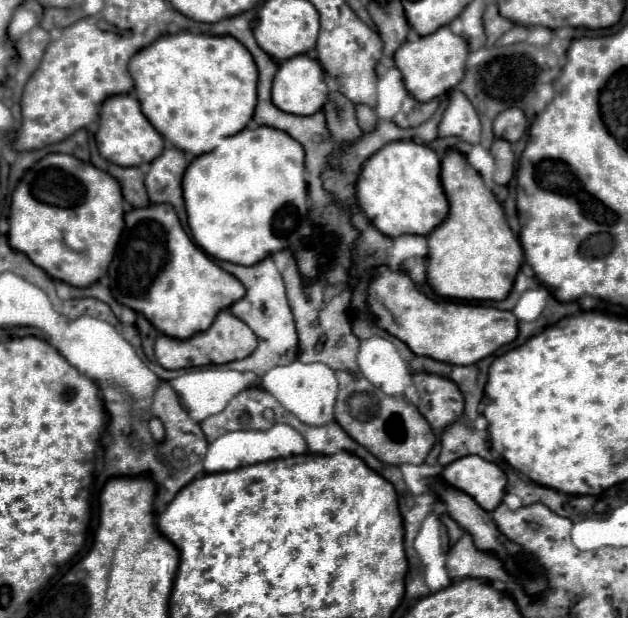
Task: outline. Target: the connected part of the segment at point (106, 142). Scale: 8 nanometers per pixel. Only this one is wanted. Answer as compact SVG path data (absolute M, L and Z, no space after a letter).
M114 95L108 97L100 111L100 129L94 135L100 155L120 167L134 167L140 163L150 163L164 149L162 135L144 117L138 99L134 95Z

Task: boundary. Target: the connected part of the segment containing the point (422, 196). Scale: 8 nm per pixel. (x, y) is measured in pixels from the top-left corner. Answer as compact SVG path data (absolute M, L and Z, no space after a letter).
M396 141L374 153L362 167L356 199L372 225L392 239L402 235L428 235L446 221L450 211L440 183L438 155L430 147L414 141Z

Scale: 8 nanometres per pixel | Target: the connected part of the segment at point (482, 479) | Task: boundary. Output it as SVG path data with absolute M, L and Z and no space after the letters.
M478 455L452 461L444 467L440 477L448 487L474 497L474 501L486 511L494 511L502 503L506 475L498 465L488 463Z

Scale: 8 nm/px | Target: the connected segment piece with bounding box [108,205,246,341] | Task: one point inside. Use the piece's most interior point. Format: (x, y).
(157, 271)

